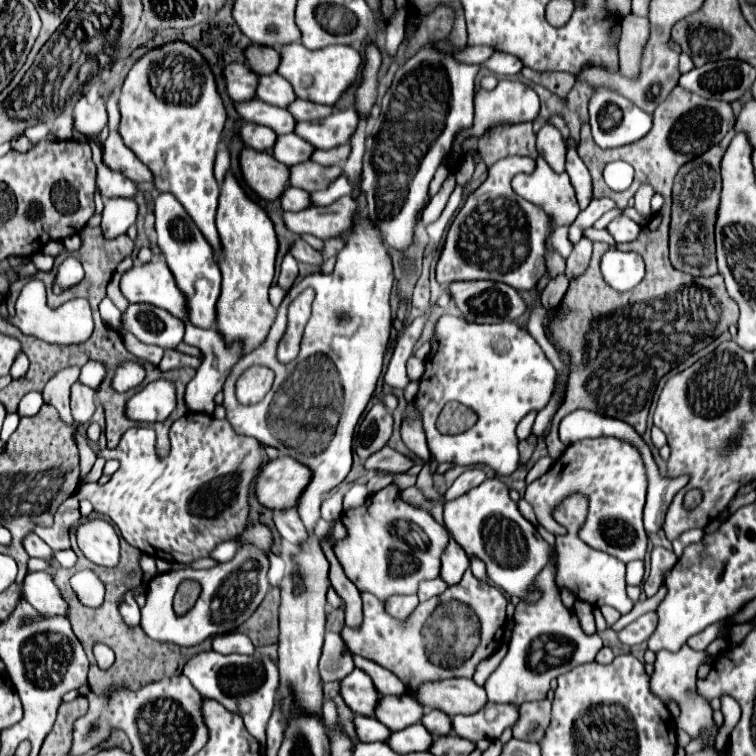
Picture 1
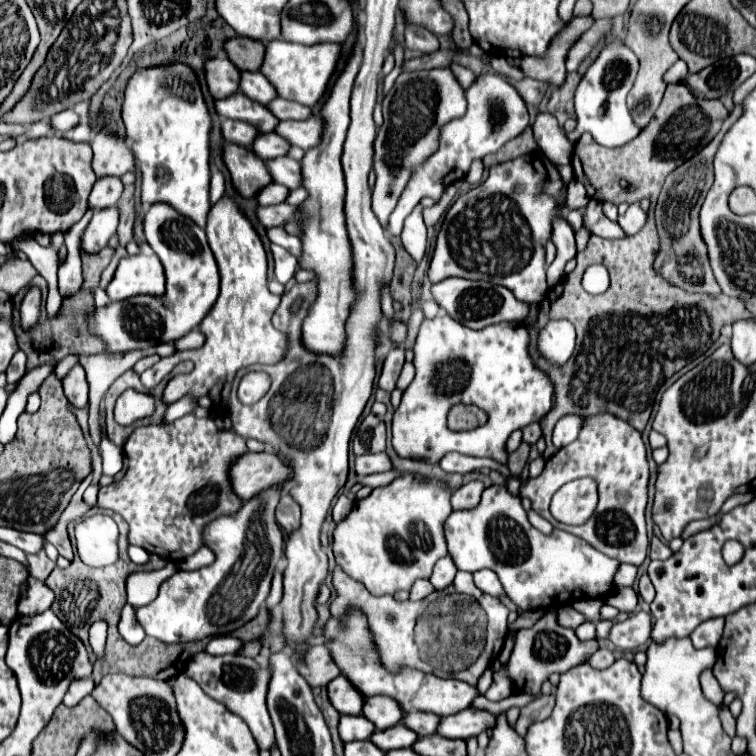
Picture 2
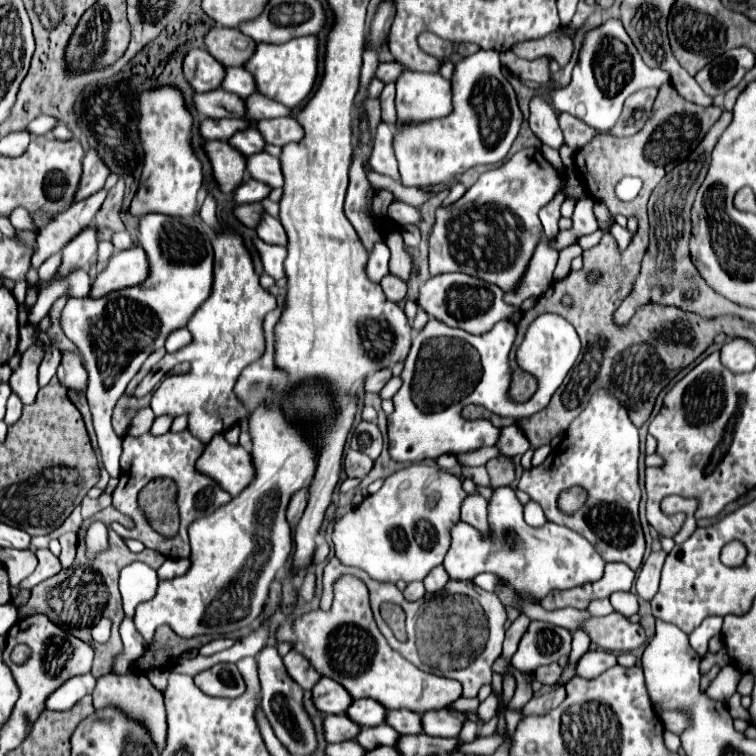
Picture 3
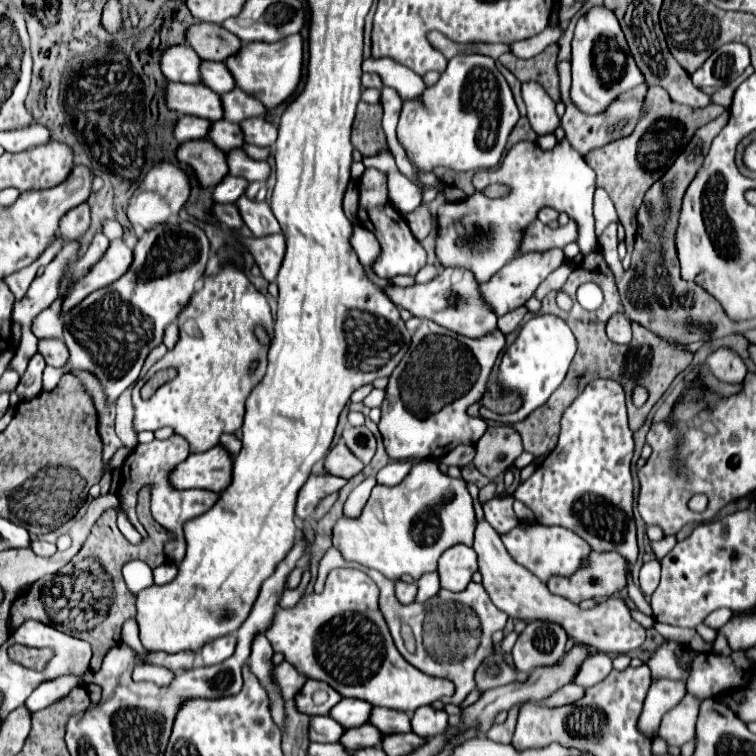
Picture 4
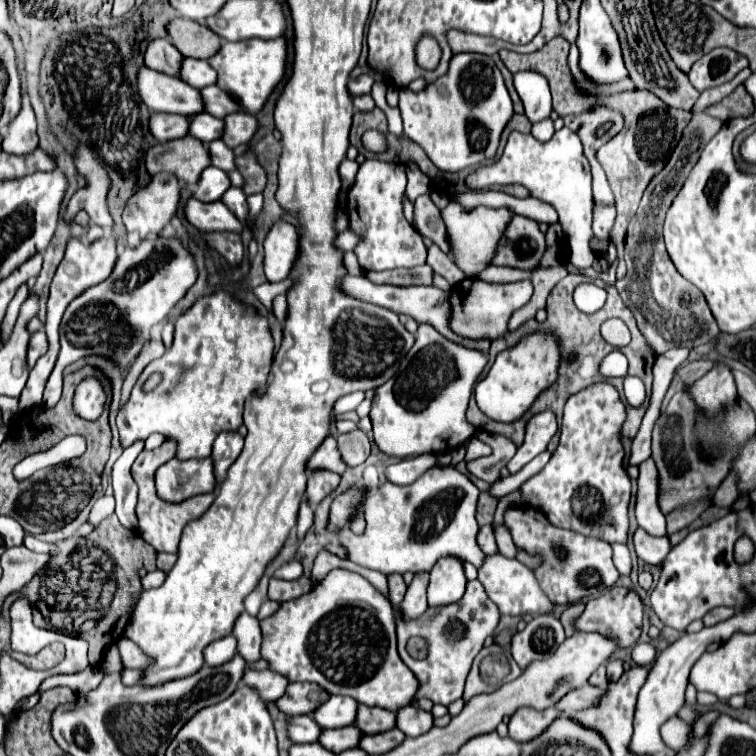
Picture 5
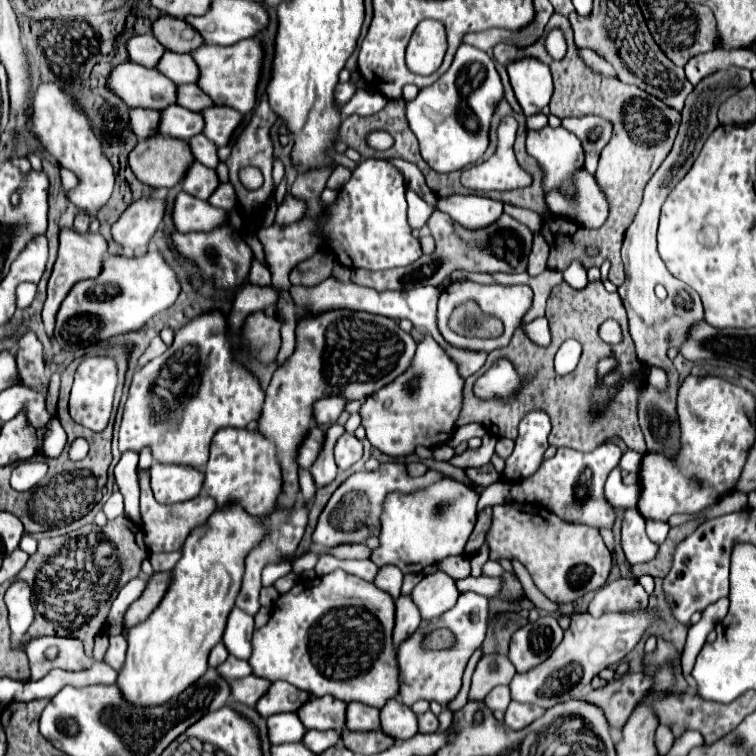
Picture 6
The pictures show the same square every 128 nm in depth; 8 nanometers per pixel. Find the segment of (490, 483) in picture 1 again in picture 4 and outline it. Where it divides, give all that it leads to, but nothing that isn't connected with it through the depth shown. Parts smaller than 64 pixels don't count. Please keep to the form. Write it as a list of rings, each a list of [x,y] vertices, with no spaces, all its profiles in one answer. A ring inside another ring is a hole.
[[[518,522],[510,532],[502,534],[502,542],[508,550],[508,554],[524,568],[528,568],[534,576],[538,576],[544,584],[552,576],[562,576],[570,578],[572,572],[578,572],[584,562],[588,560],[592,548],[576,534],[570,532],[568,528],[562,526],[544,526],[544,524],[524,524]],[[464,544],[448,548],[438,560],[438,572],[442,588],[452,592],[464,590],[472,580],[472,574],[478,572],[478,556],[474,548]]]

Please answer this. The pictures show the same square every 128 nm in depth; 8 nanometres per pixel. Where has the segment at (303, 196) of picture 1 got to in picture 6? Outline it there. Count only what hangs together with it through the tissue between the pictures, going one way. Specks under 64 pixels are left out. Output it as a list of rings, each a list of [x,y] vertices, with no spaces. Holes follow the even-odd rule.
[[[196,162],[188,170],[188,176],[184,178],[182,190],[196,196],[196,198],[200,198],[200,200],[208,200],[218,186],[220,186],[220,180],[218,180],[216,170],[204,168],[204,164]]]

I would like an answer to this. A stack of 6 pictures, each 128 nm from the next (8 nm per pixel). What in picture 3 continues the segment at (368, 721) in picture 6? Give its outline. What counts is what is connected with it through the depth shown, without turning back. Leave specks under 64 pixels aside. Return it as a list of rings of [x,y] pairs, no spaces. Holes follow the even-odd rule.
[[[392,710],[386,716],[386,722],[404,734],[420,734],[422,732],[422,716],[412,710]]]

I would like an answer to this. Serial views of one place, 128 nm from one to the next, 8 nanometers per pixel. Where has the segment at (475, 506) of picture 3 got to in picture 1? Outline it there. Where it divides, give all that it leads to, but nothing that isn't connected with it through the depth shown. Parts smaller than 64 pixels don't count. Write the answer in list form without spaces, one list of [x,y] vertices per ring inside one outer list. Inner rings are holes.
[[[468,468],[466,472],[462,472],[456,480],[454,480],[454,484],[446,490],[446,500],[454,500],[456,496],[462,496],[464,492],[468,492],[468,488],[474,488],[476,484],[480,484],[482,480],[486,478],[486,474],[484,474],[484,470],[480,470],[480,468]]]

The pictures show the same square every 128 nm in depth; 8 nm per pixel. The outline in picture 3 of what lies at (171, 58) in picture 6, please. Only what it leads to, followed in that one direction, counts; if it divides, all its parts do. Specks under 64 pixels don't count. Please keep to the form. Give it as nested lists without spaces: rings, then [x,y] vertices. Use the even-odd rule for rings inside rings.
[[[226,68],[226,78],[224,78],[222,88],[238,94],[240,98],[248,98],[254,92],[258,92],[256,80],[246,68]]]

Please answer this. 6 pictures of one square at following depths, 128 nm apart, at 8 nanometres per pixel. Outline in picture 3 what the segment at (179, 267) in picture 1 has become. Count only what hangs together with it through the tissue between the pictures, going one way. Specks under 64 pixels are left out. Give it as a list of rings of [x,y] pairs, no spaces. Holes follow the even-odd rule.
[[[146,214],[140,218],[138,240],[152,264],[152,276],[146,284],[124,288],[102,298],[70,298],[60,316],[64,334],[78,346],[88,368],[88,404],[98,448],[104,468],[114,478],[120,474],[122,452],[122,438],[116,436],[110,424],[114,404],[144,360],[156,348],[162,348],[174,330],[184,328],[206,298],[210,298],[214,282],[214,252],[206,228],[200,222],[166,214]]]

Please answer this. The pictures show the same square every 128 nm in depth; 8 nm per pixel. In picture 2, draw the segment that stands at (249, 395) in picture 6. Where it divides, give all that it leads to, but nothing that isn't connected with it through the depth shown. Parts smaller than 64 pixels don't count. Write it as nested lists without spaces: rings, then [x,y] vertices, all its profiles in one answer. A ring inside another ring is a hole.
[[[224,194],[212,206],[212,212],[208,214],[206,234],[220,268],[220,296],[200,324],[206,342],[202,348],[176,352],[170,358],[160,358],[160,362],[194,362],[192,374],[174,376],[168,382],[164,390],[166,404],[172,404],[186,394],[192,394],[196,398],[210,396],[212,412],[216,416],[224,416],[228,410],[228,392],[234,374],[240,368],[246,368],[256,362],[280,362],[288,352],[288,336],[284,332],[276,332],[276,328],[270,322],[274,310],[280,304],[280,298],[272,296],[268,290],[268,256],[260,240],[260,234],[228,194]]]

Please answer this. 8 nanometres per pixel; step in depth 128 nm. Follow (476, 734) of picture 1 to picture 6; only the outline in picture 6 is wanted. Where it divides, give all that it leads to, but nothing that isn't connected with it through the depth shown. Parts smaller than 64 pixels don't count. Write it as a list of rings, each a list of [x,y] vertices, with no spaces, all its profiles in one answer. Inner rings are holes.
[[[390,700],[380,712],[382,730],[388,732],[388,736],[396,740],[408,740],[418,734],[418,716],[412,712],[412,708],[400,704],[398,700]]]

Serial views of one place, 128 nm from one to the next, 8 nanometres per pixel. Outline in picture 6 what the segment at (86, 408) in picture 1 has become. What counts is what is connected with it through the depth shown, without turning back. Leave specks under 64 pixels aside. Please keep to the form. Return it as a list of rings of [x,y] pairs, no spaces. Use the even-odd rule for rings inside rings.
[[[28,330],[26,334],[20,336],[16,360],[22,384],[44,392],[48,388],[48,378],[44,372],[44,348],[34,332]]]

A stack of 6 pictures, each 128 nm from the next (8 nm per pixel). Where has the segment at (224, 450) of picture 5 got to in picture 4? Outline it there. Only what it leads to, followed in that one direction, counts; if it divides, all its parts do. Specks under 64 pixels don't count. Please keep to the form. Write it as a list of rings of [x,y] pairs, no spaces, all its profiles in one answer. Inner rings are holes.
[[[224,434],[222,438],[220,438],[220,444],[224,444],[224,448],[228,448],[228,452],[230,454],[238,454],[240,452],[240,448],[242,448],[242,442],[234,436],[234,434]]]

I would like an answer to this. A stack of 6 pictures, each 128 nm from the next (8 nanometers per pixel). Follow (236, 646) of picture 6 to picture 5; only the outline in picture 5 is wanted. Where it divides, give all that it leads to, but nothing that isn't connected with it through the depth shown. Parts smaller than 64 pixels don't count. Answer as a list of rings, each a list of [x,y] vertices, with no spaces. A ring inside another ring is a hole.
[[[244,612],[244,616],[240,616],[240,620],[236,620],[236,628],[234,628],[234,636],[238,638],[238,652],[244,656],[246,662],[258,662],[260,656],[260,648],[262,648],[262,632],[260,632],[260,624],[256,616],[250,616]]]

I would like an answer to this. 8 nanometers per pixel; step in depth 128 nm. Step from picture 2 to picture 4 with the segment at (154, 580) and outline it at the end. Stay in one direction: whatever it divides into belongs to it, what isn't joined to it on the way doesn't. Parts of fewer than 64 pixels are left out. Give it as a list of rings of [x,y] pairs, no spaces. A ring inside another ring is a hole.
[[[134,560],[134,562],[128,562],[124,568],[122,568],[122,576],[124,576],[124,582],[126,582],[126,588],[130,594],[138,594],[142,592],[144,588],[150,588],[154,584],[154,576],[152,576],[152,568],[146,564],[146,562],[140,562],[140,560]],[[128,618],[124,622],[124,628],[122,628],[122,640],[128,642],[136,654],[138,654],[138,660],[142,660],[140,655],[145,654],[147,651],[144,649],[144,646],[140,644],[140,638],[138,638],[138,624],[136,624],[136,618]]]

